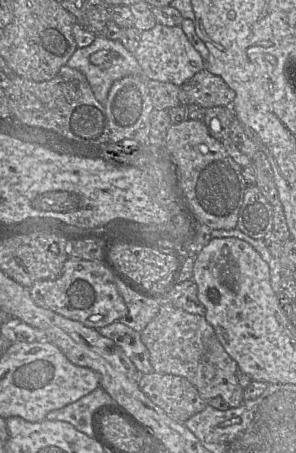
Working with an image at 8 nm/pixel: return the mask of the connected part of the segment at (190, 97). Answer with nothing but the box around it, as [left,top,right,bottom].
[180,68,235,109]

